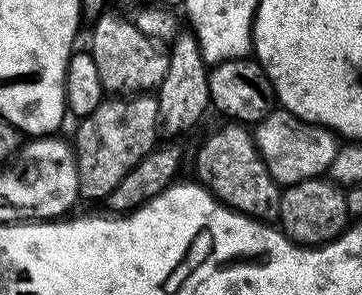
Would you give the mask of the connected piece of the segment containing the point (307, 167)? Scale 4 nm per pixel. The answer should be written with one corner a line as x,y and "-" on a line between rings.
284,108
273,109
267,117
256,123
253,135
257,150
272,178
284,187
326,173
339,149
339,140
333,131
304,122

